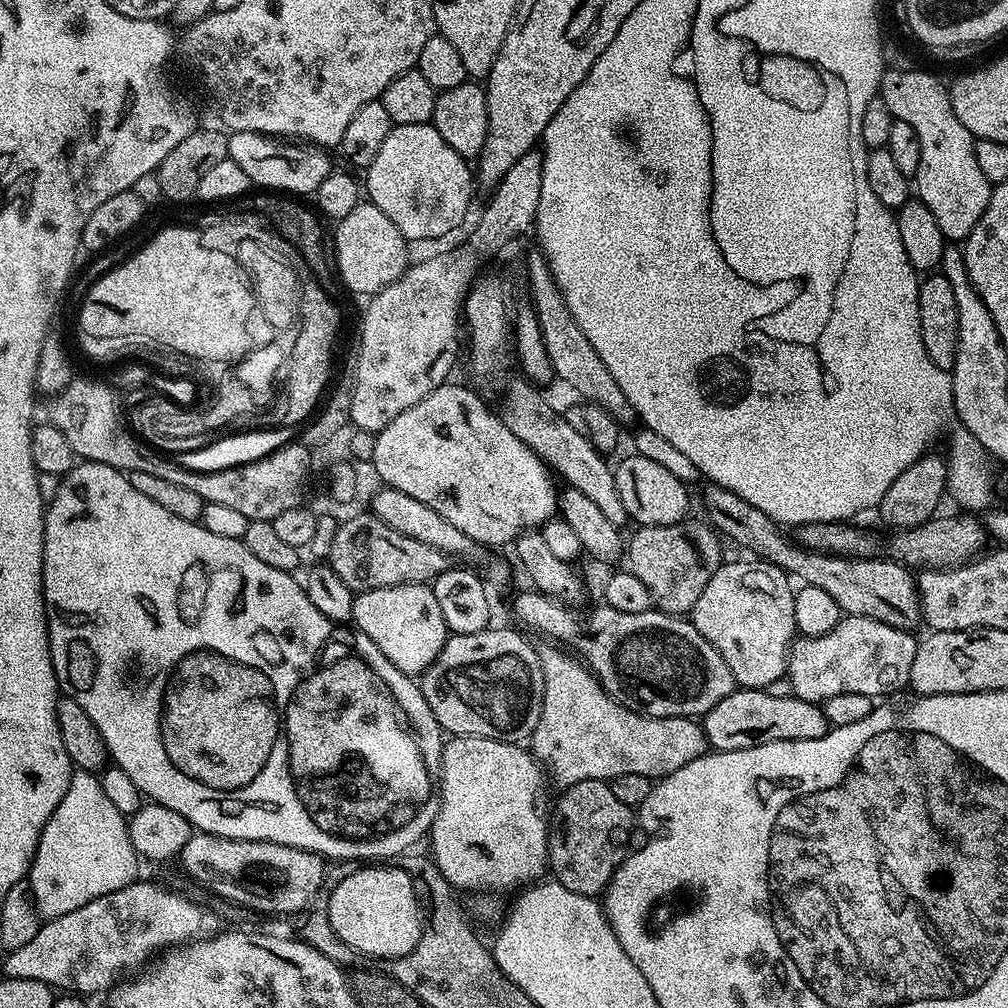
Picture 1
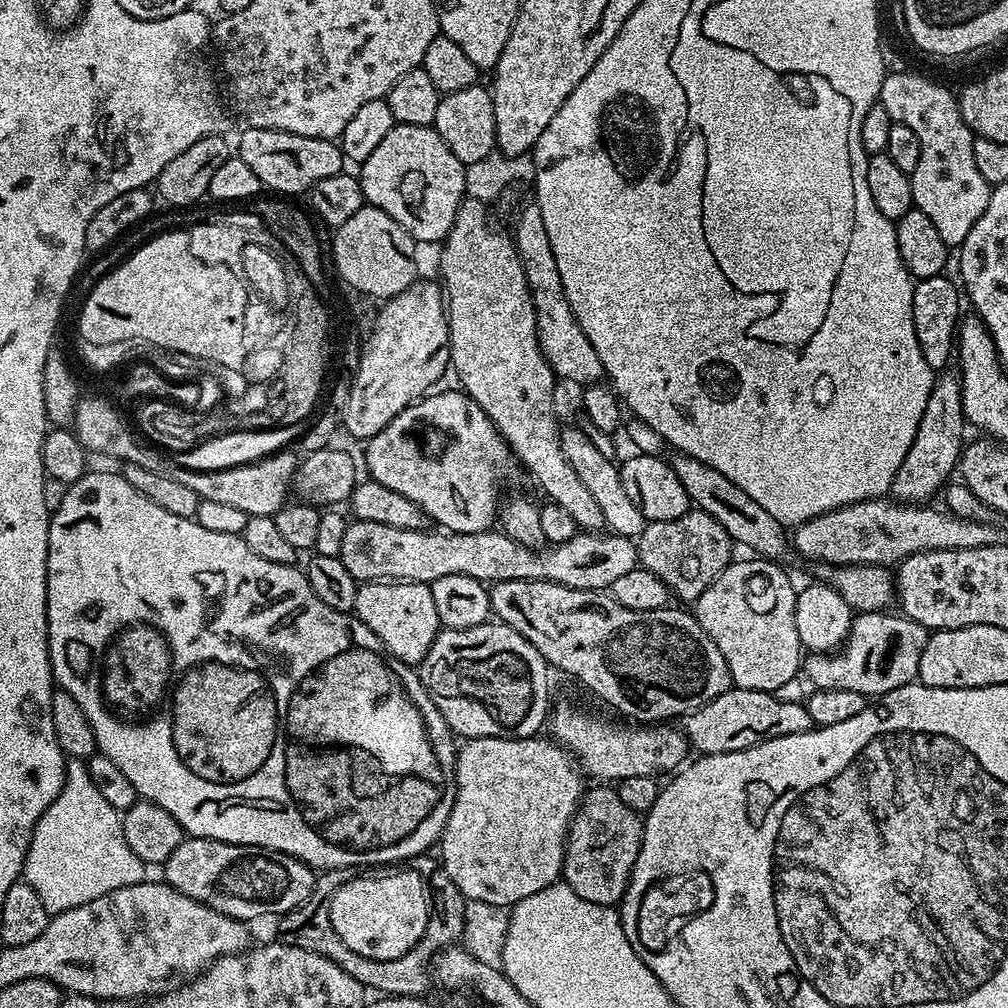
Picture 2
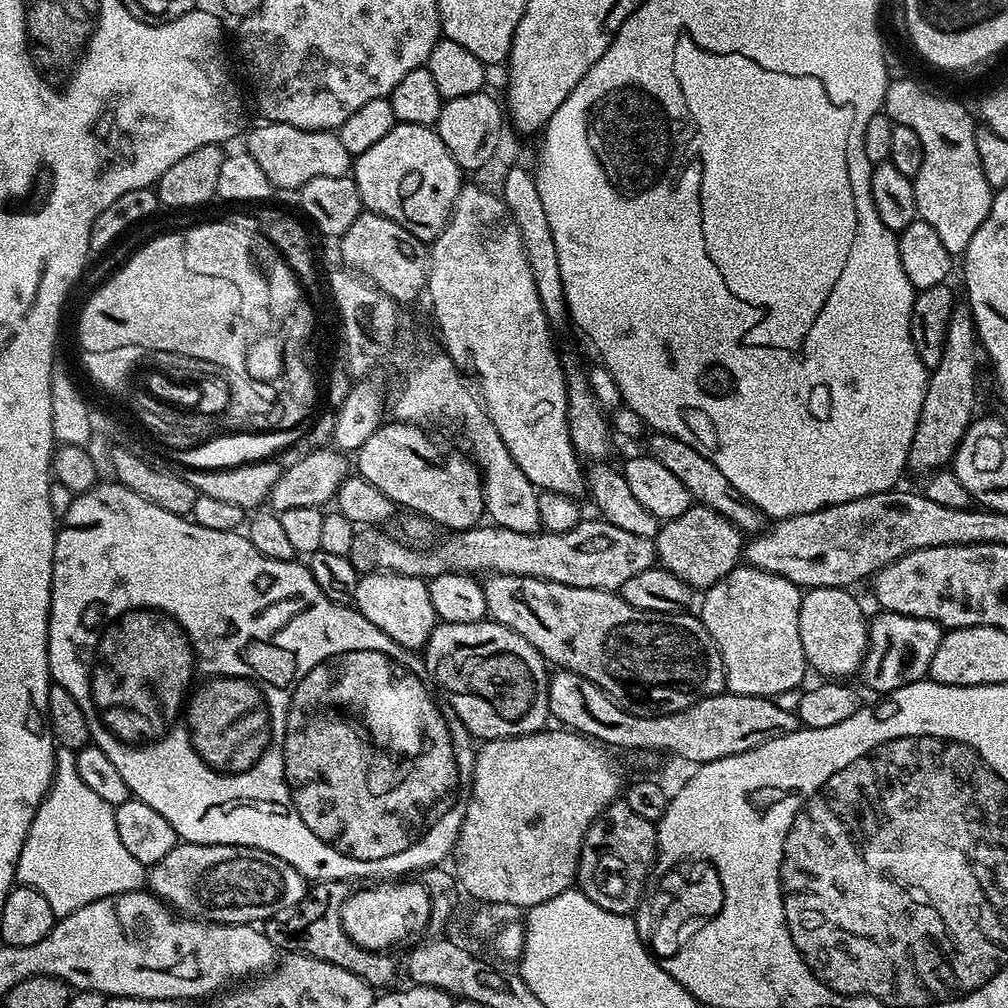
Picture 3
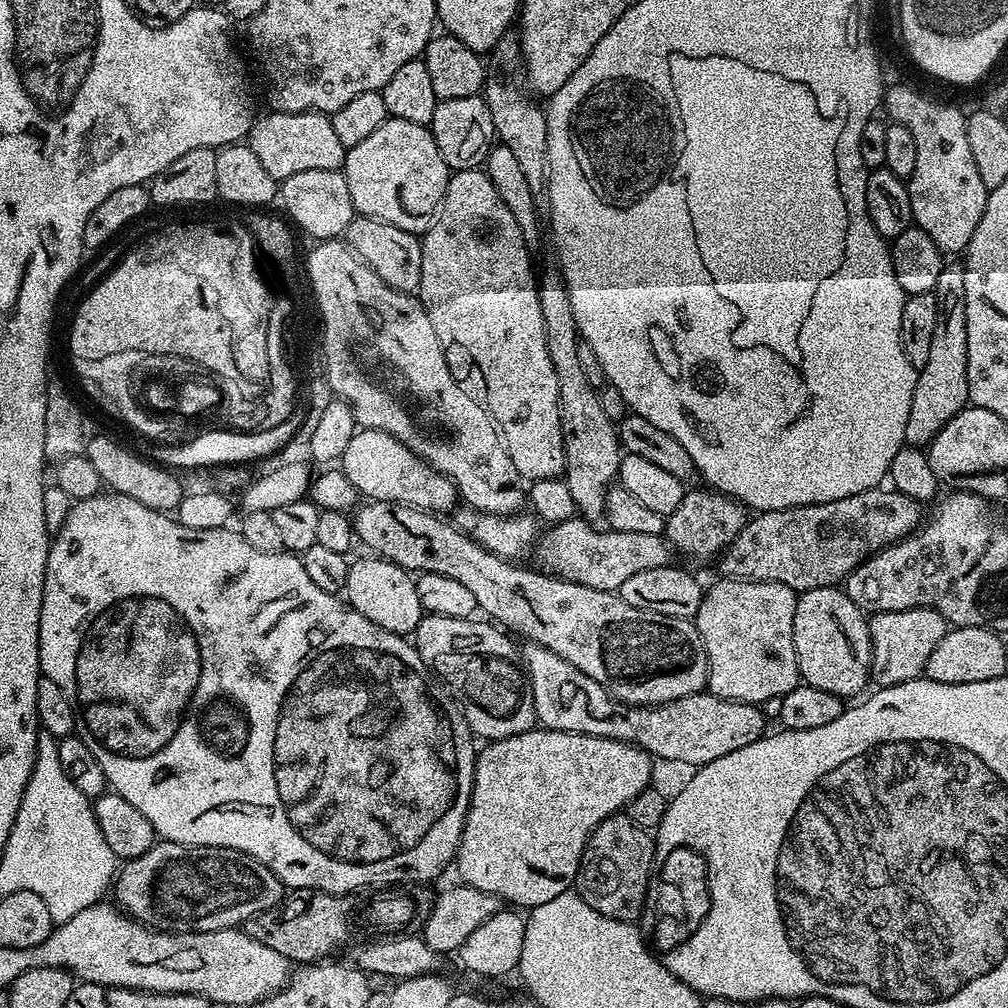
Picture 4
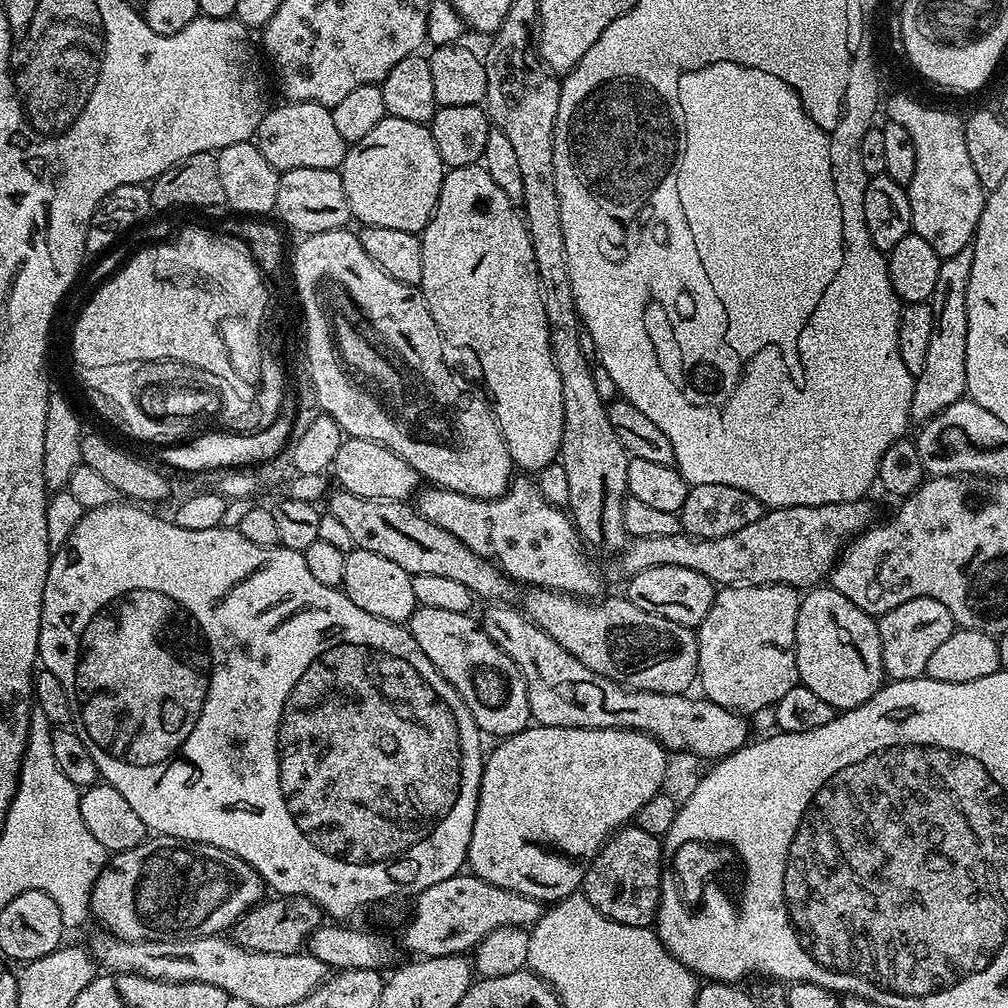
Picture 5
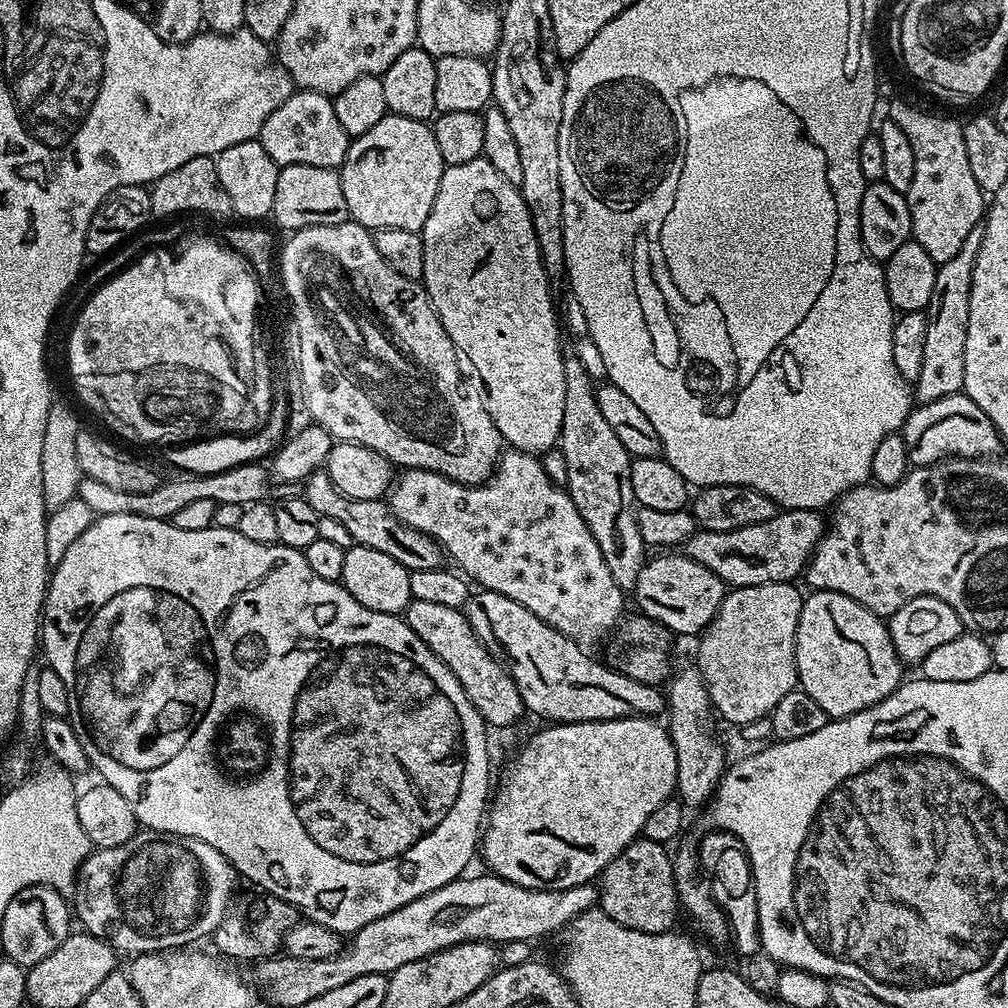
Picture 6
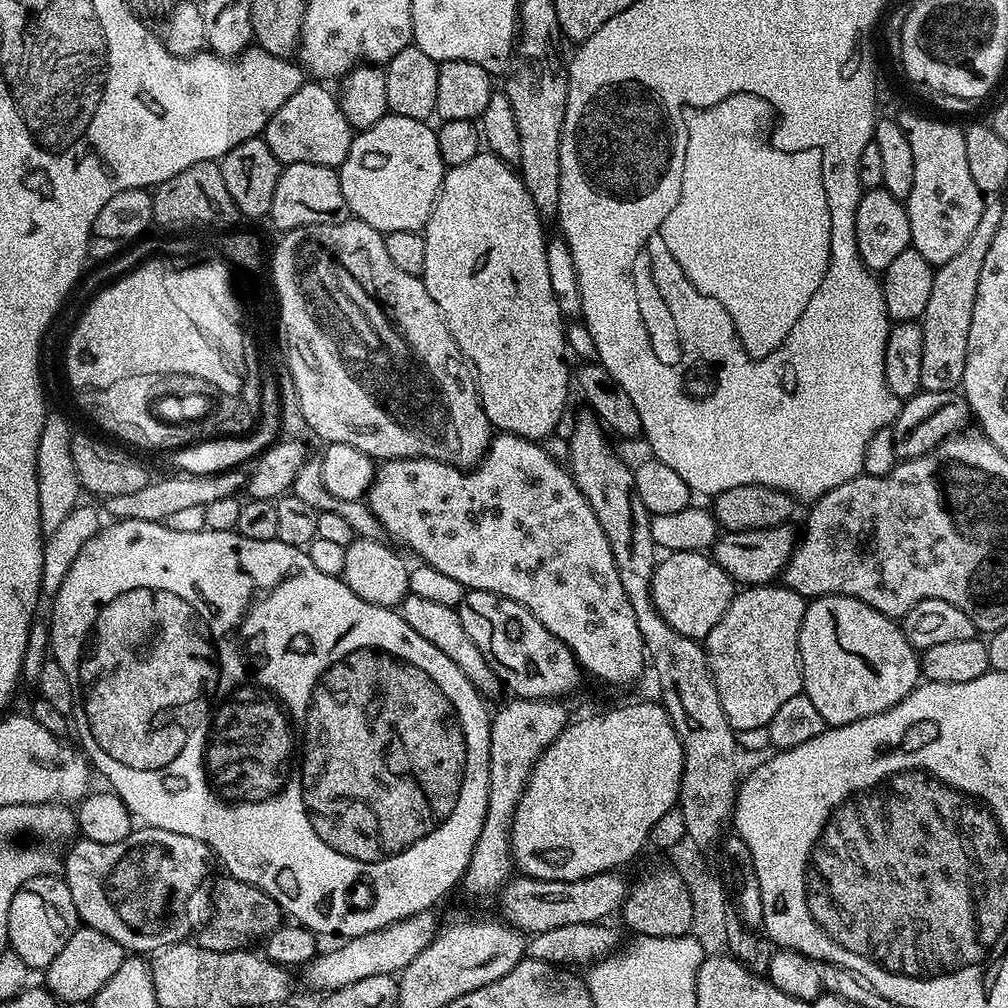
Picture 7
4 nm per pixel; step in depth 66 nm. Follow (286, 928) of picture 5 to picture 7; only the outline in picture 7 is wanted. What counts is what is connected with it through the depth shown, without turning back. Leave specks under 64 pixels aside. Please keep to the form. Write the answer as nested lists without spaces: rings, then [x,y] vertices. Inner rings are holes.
[[[221,876],[221,880],[210,889],[210,911],[195,933],[195,943],[206,950],[235,952],[241,946],[251,945],[248,944],[251,940],[259,941],[280,927],[282,913],[270,894],[233,876]]]

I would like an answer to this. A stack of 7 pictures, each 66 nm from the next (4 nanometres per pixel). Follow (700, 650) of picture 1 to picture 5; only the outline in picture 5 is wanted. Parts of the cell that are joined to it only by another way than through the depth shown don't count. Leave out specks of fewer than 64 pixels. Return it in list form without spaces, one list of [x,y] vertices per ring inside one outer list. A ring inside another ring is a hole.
[[[336,490],[327,497],[327,504],[327,515],[343,522],[355,547],[371,550],[373,554],[382,554],[382,558],[390,558],[390,562],[402,566],[402,570],[406,570],[412,577],[438,574],[438,578],[454,578],[454,582],[462,582],[462,586],[472,591],[473,597],[485,596],[488,602],[515,601],[517,585],[493,561],[474,554],[474,550],[458,542],[454,534],[421,516],[408,500],[362,498]],[[524,586],[519,591],[518,604],[524,615],[529,616],[546,634],[550,634],[550,638],[554,638],[562,650],[574,654],[582,666],[590,666],[594,674],[602,674],[627,688],[671,696],[687,693],[688,687],[697,683],[700,659],[693,629],[678,622],[670,622],[670,618],[658,618],[658,614],[646,614],[646,610],[638,610],[638,606],[634,606],[634,602],[623,595],[612,596],[609,600],[600,598],[593,602],[588,598],[571,596],[569,592],[556,592],[552,588]]]

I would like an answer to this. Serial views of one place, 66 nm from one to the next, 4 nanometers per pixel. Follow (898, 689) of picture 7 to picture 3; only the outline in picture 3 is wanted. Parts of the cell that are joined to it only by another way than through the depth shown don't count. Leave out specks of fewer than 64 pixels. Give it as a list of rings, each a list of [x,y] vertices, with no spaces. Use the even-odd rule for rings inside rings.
[[[809,588],[801,595],[798,614],[798,634],[802,638],[802,650],[809,669],[821,672],[824,678],[848,678],[852,671],[859,669],[868,650],[868,625],[860,604],[843,588]]]

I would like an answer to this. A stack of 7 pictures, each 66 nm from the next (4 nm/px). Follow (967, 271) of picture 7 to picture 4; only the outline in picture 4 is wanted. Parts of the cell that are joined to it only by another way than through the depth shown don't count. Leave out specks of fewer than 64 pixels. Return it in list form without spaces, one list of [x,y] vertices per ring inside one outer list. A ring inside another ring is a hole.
[[[945,266],[938,278],[935,291],[947,305],[946,315],[932,340],[928,360],[919,369],[916,390],[910,408],[908,431],[921,432],[933,438],[947,429],[969,403],[968,398],[968,335],[966,334],[966,306],[961,302],[964,294],[963,267]],[[944,295],[944,296],[943,296]],[[948,304],[952,304],[948,308]]]

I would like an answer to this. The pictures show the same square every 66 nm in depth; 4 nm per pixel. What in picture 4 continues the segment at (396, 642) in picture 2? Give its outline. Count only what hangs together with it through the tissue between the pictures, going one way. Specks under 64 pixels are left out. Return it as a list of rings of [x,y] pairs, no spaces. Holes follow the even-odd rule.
[[[374,558],[369,564],[353,563],[348,570],[347,603],[358,614],[370,618],[382,630],[402,637],[415,633],[426,613],[416,589],[416,580],[409,569],[389,562],[384,558]]]

